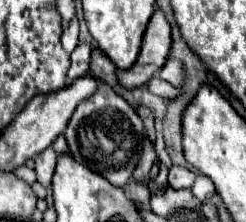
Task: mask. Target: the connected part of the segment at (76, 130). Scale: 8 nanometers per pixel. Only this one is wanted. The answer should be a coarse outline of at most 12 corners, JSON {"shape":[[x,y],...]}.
{"shape":[[108,84],[64,134],[76,162],[122,188],[140,162],[142,118]]}

